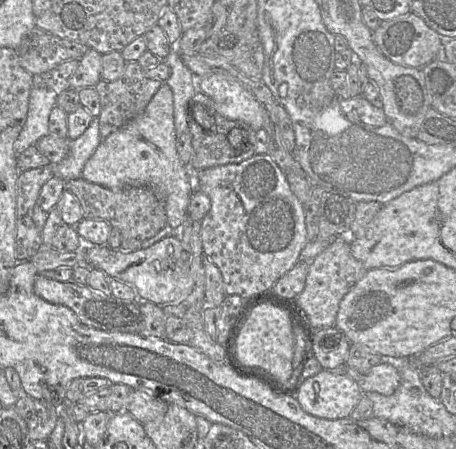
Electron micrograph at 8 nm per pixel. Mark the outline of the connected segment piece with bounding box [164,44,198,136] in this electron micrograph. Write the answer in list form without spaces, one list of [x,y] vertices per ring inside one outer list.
[[[171,44],[168,56],[164,59],[170,67],[171,74],[164,82],[173,93],[174,125],[176,135],[188,132],[188,108],[197,92],[196,75],[194,75],[182,62],[181,53],[176,45]]]

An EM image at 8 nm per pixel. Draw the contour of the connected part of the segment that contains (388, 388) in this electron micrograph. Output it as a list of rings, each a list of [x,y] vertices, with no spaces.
[[[383,360],[368,370],[343,367],[342,373],[355,381],[364,395],[369,392],[392,395],[400,384],[397,365],[391,360]]]

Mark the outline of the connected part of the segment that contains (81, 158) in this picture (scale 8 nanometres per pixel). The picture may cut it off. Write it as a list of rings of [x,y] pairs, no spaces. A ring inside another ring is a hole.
[[[93,118],[86,131],[77,139],[69,142],[69,150],[65,158],[54,166],[54,176],[60,177],[65,182],[80,179],[83,167],[100,145],[99,124]]]

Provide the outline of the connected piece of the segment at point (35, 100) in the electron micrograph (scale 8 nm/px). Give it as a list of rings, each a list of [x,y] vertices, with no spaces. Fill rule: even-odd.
[[[33,87],[29,108],[21,133],[14,143],[17,155],[49,134],[49,115],[56,106],[58,94],[48,87]]]

